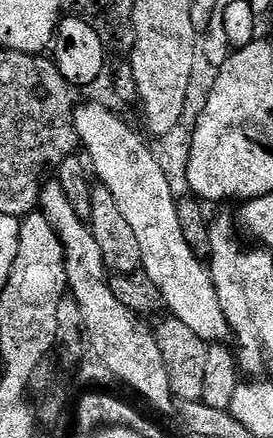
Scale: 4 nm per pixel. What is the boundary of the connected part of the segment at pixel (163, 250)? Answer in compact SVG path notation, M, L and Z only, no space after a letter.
M101 103L78 106L73 120L92 174L95 179L97 174L96 182L119 201L119 210L139 240L144 273L155 281L168 314L194 330L195 335L205 342L226 342L231 332L223 309L219 309L213 278L209 276L208 266L191 253L191 245L183 241L175 192L159 169L150 144L145 144L115 112L108 111Z

